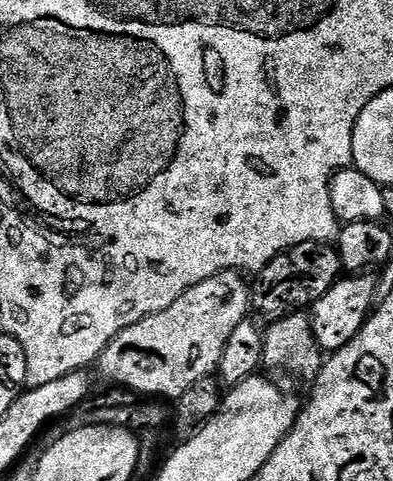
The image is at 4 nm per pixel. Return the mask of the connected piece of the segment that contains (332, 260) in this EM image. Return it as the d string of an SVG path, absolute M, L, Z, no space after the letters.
M307 242L306 244L298 244L294 248L290 248L286 252L282 252L274 260L270 260L270 264L266 264L255 275L256 283L252 286L252 306L264 318L276 322L279 318L284 318L291 312L292 306L296 310L307 311L313 302L316 302L322 296L326 296L326 292L341 277L342 267L339 257L334 256L329 243L327 242Z

